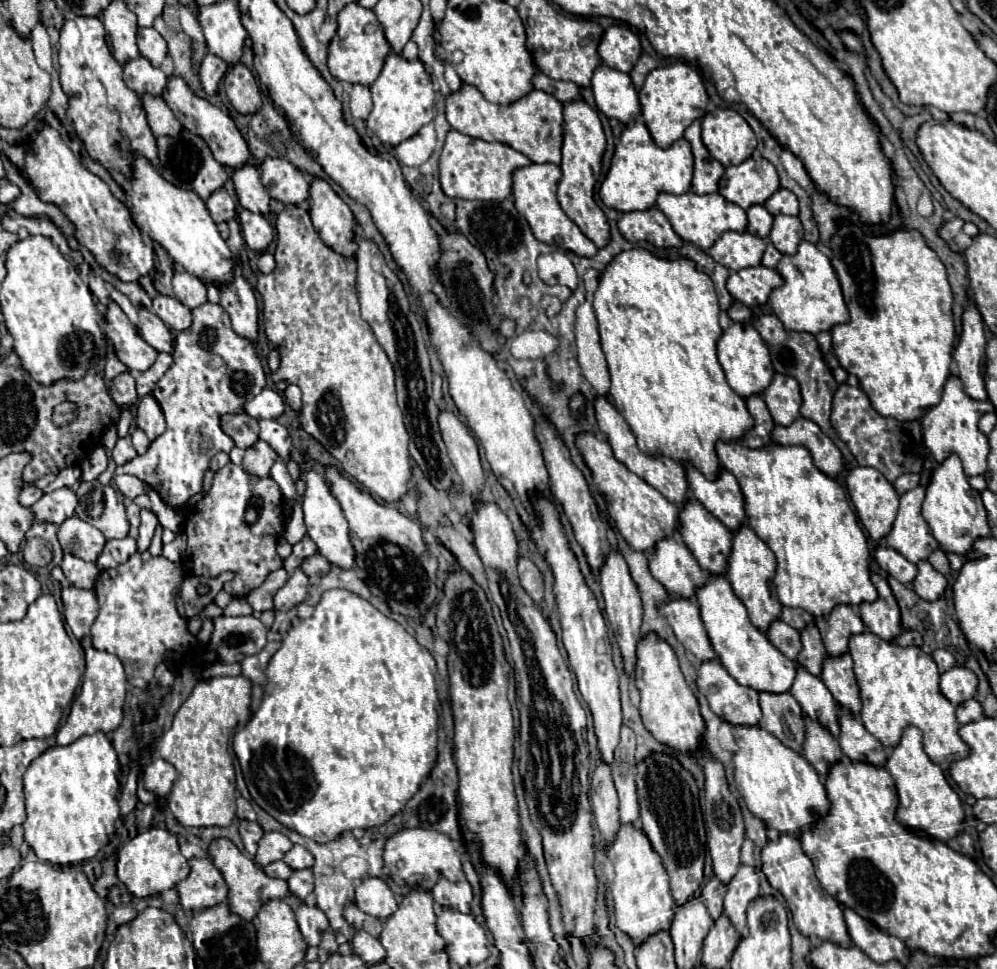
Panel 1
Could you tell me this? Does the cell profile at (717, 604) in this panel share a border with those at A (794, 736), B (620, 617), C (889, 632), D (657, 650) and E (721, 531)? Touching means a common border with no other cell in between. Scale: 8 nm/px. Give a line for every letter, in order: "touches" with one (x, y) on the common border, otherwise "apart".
A: touches (774, 693)
B: apart
C: apart
D: apart
E: touches (716, 574)

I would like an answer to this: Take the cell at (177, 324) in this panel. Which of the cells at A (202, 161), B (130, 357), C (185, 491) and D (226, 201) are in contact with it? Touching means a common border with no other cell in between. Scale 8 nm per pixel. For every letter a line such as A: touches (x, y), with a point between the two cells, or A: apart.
A: apart
B: apart
C: touches (189, 326)
D: apart

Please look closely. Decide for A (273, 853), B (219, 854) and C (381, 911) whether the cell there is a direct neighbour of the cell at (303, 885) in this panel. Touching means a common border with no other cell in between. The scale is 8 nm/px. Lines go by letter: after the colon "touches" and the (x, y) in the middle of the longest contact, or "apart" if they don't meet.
A: apart
B: touches (288, 888)
C: apart

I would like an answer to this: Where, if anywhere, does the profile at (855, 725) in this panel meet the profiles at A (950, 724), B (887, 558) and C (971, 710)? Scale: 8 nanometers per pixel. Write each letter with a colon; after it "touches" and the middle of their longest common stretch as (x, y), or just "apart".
A: touches (871, 733)
B: apart
C: apart

